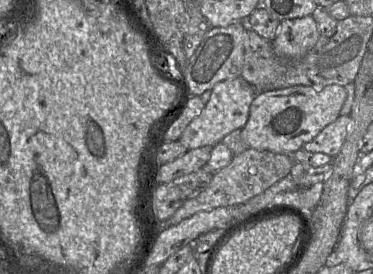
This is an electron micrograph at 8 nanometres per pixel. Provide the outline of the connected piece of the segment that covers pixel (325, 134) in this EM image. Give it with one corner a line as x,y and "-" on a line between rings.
340,115
302,148
309,152
325,153
333,158
340,152
350,124
350,115

